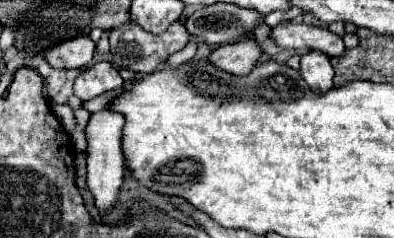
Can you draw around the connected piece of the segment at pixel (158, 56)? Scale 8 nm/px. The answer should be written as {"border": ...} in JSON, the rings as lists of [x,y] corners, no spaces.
{"border":[[[180,21],[172,23],[170,29],[162,35],[152,35],[152,33],[136,27],[134,23],[126,23],[126,25],[116,27],[116,29],[110,31],[110,51],[114,55],[114,65],[124,67],[124,69],[132,69],[136,73],[156,71],[156,67],[160,63],[164,63],[172,53],[184,49],[188,41],[190,41],[190,35],[188,35],[184,23],[180,23]]]}

